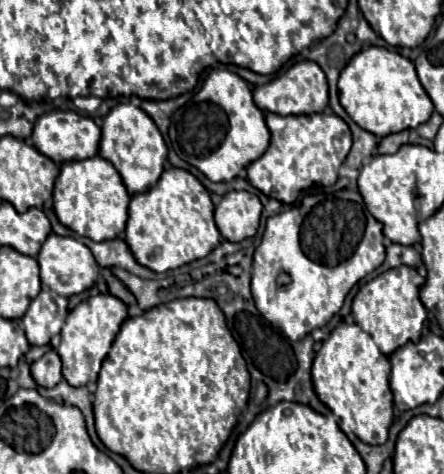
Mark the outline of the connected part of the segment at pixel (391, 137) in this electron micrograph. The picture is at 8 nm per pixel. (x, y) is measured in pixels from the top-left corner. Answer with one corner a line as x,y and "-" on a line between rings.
402,130
402,132
396,132
396,134
388,134
384,138
380,138
378,142
378,152
380,154
394,154
402,144
408,142
408,132

